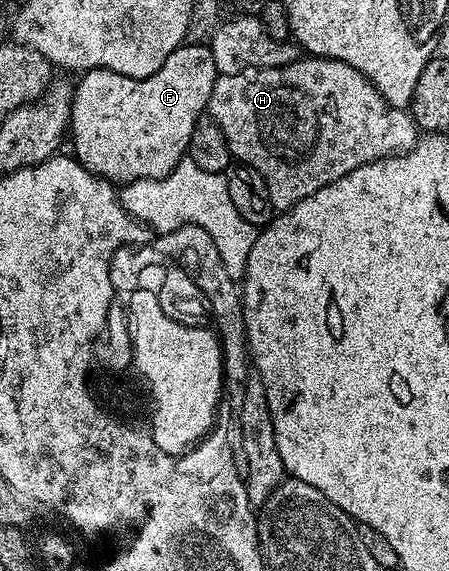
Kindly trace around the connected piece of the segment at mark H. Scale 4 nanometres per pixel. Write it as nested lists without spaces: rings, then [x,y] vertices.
[[[301,56],[298,61],[291,61],[282,67],[270,67],[269,69],[247,69],[241,73],[221,73],[214,83],[214,91],[210,91],[210,99],[206,110],[207,116],[222,127],[222,135],[226,135],[226,143],[230,147],[233,158],[239,164],[249,165],[262,179],[266,179],[266,187],[270,191],[273,210],[283,211],[294,207],[306,195],[314,195],[318,187],[326,187],[326,183],[334,183],[342,179],[342,175],[350,175],[358,167],[362,167],[371,161],[380,161],[383,157],[394,157],[401,153],[408,153],[416,146],[418,140],[418,126],[412,120],[411,112],[394,107],[386,101],[380,92],[367,81],[361,73],[354,71],[341,61],[332,61],[328,57]]]

